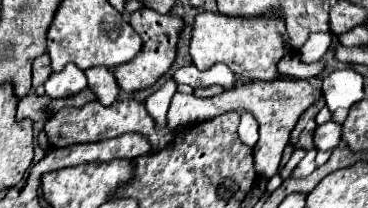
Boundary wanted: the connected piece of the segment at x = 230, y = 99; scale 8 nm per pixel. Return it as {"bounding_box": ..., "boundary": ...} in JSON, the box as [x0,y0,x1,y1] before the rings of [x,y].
{"bounding_box":[170,79,320,179],"boundary":[[[274,79],[274,81],[248,81],[238,85],[232,91],[224,91],[222,95],[214,95],[214,97],[196,97],[196,95],[182,95],[176,93],[172,97],[170,105],[182,105],[182,127],[188,125],[196,125],[200,121],[208,121],[220,113],[226,111],[252,111],[254,117],[259,123],[259,140],[254,146],[256,153],[256,171],[260,173],[260,177],[270,179],[278,173],[280,169],[280,159],[282,159],[282,151],[290,141],[290,133],[296,127],[300,115],[320,97],[320,89],[318,85],[310,83],[310,81],[300,81],[300,79]]]}

